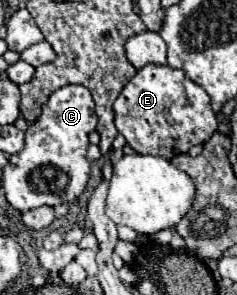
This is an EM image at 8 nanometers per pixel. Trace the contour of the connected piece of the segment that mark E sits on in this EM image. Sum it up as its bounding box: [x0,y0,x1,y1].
[114,64,218,160]

